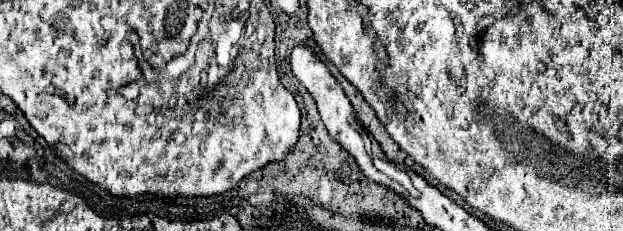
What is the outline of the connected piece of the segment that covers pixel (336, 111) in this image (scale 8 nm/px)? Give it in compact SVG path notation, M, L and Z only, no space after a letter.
M298 45L292 49L292 55L290 55L290 63L292 63L292 71L294 75L300 79L300 83L310 91L310 95L314 97L316 105L318 105L318 111L322 115L322 121L330 133L330 137L334 141L338 141L358 163L358 167L362 169L362 147L364 147L364 141L360 137L360 123L356 119L356 111L354 107L350 105L344 89L340 87L340 83L332 77L328 65L324 61L320 61L314 51L308 47L308 45Z

